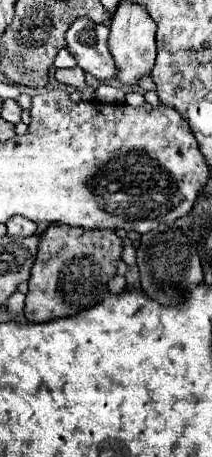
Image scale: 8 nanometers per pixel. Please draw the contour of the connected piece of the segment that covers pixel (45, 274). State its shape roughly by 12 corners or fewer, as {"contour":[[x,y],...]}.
{"contour":[[50,225],[28,281],[30,323],[110,295],[122,239]]}

